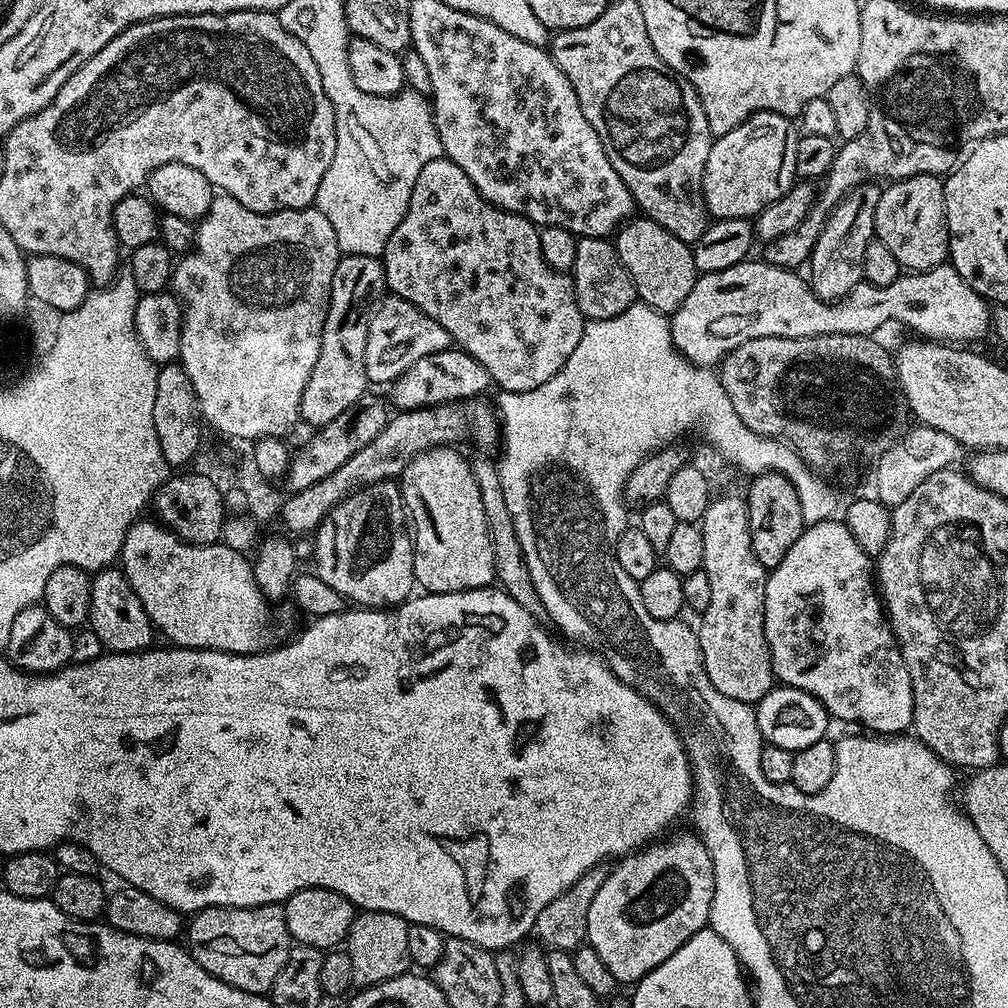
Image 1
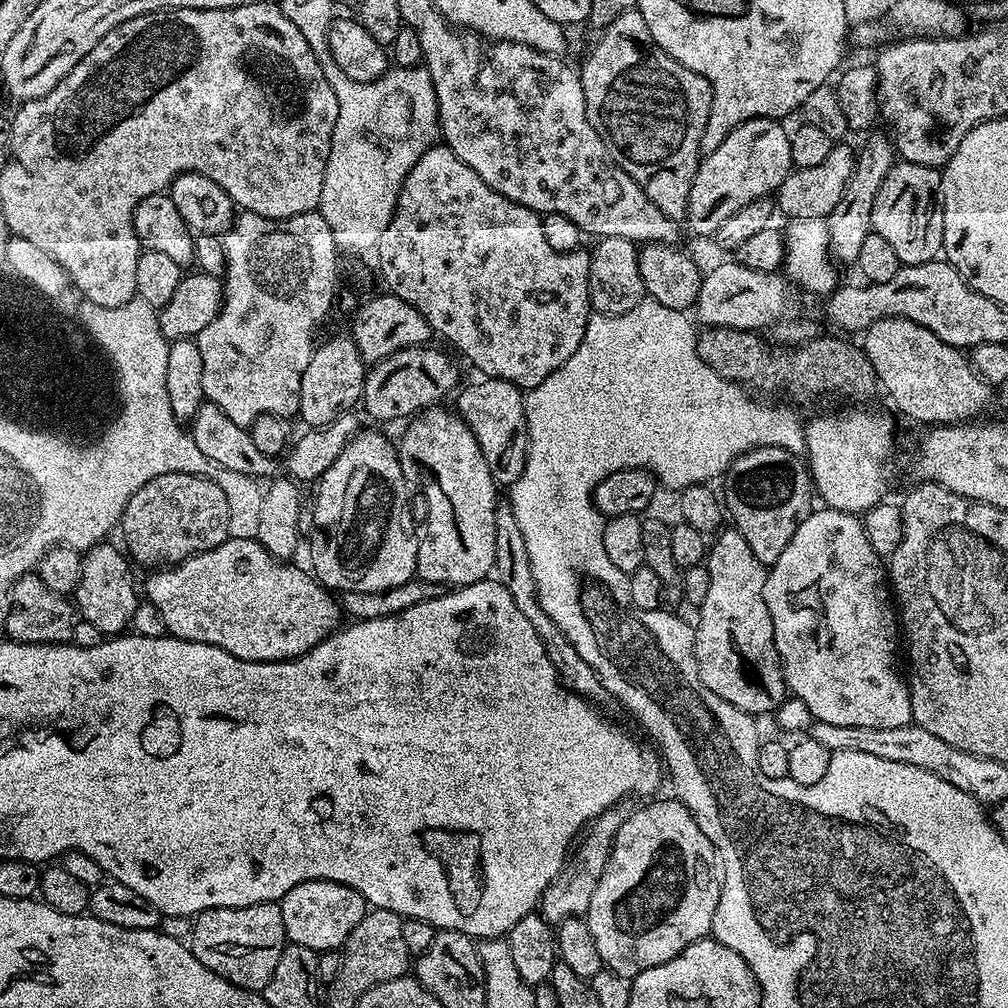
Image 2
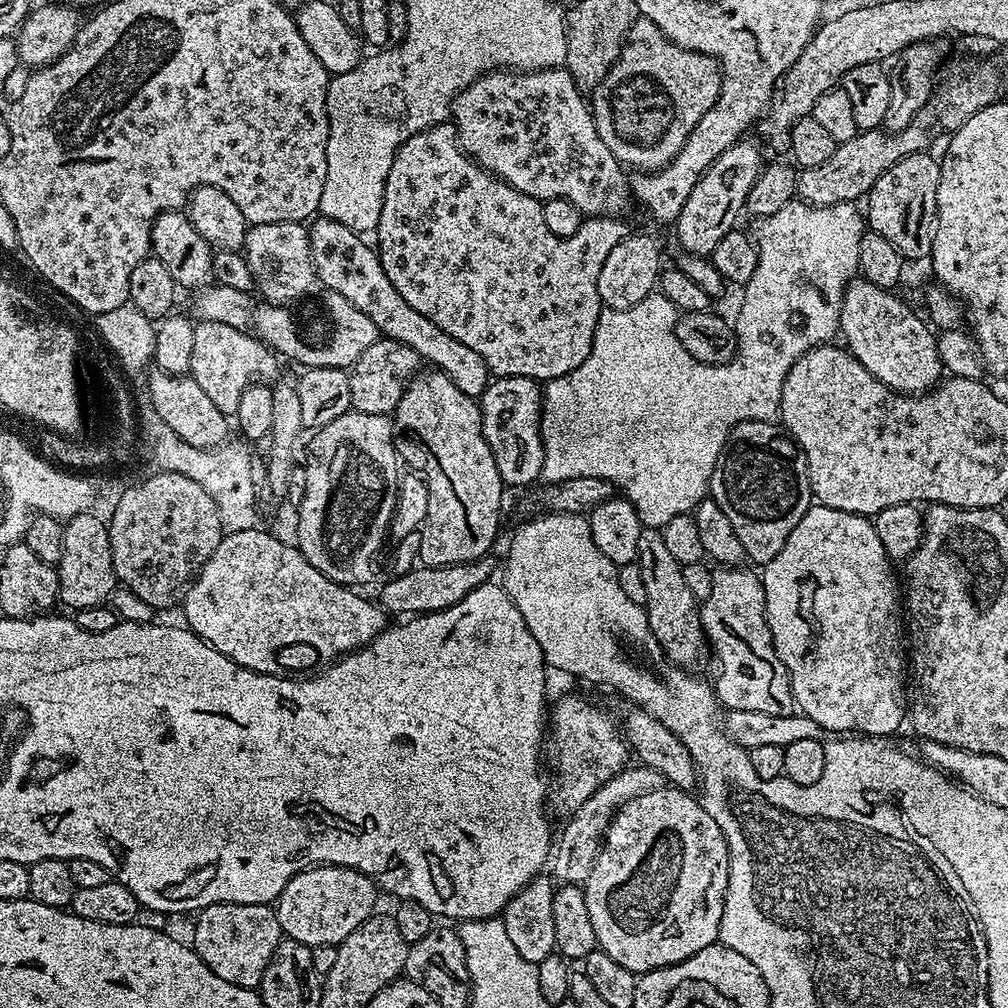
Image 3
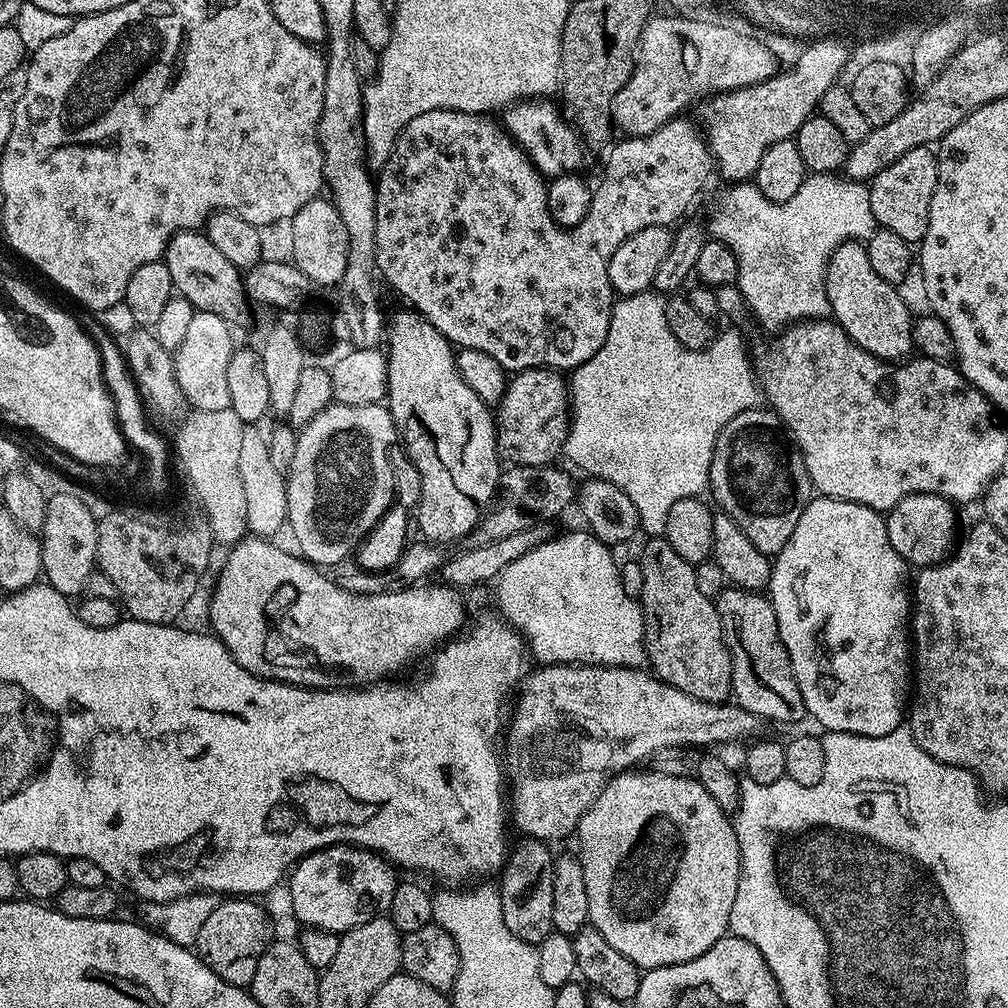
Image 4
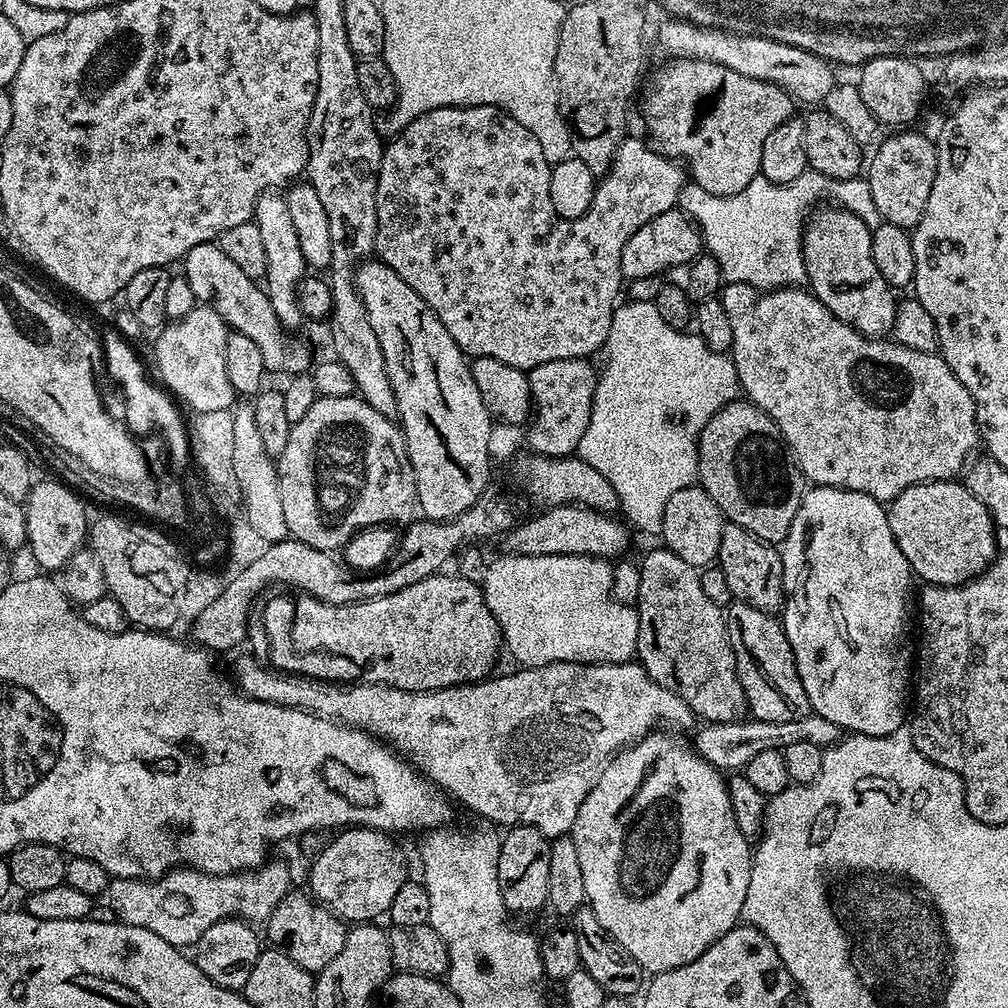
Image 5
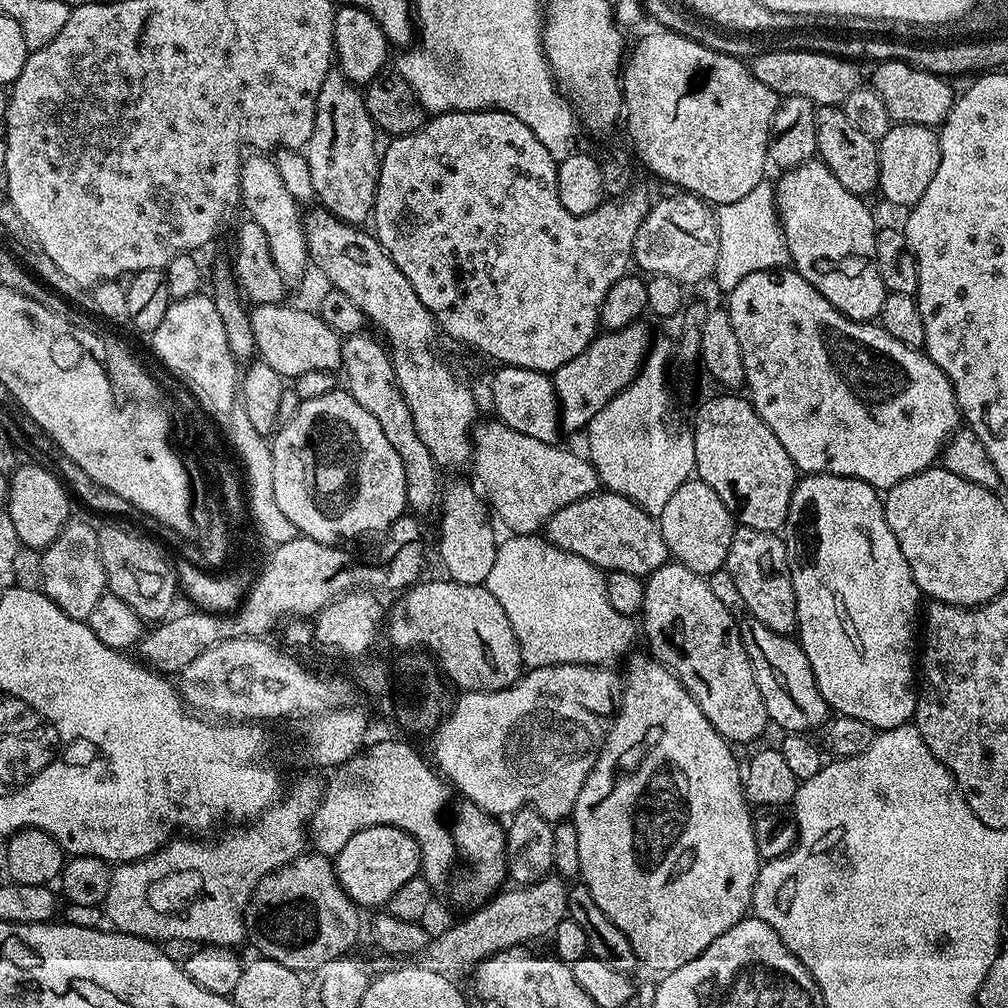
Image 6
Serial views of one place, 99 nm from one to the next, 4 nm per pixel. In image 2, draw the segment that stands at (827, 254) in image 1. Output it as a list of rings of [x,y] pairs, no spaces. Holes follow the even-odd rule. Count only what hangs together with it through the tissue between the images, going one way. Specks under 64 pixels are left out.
[[[884,130],[876,131],[871,131],[865,137],[867,140],[861,152],[858,152],[856,168],[846,190],[843,192],[843,198],[839,200],[837,206],[834,206],[834,210],[826,218],[828,233],[830,234],[828,249],[833,259],[840,264],[844,262],[850,266],[856,262],[863,239],[871,231],[873,206],[878,189],[885,181],[886,174],[896,163],[895,145],[892,143],[889,133]]]

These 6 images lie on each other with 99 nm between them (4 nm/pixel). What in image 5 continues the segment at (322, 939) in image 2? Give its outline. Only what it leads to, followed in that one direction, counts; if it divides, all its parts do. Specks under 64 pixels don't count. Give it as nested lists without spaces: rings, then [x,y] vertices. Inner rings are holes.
[[[349,826],[337,831],[333,840],[311,861],[307,891],[313,900],[329,908],[345,922],[376,922],[390,910],[394,894],[409,879],[408,860],[393,837],[373,828]]]

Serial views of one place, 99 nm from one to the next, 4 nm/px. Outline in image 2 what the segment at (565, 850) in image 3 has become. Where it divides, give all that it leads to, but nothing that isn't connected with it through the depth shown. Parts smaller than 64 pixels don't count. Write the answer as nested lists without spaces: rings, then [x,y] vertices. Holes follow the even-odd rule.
[[[621,802],[614,805],[613,808],[607,808],[584,829],[578,843],[571,849],[564,868],[554,878],[554,882],[550,882],[550,886],[546,886],[546,890],[542,894],[538,912],[543,916],[545,922],[555,926],[567,920],[583,917],[587,913],[590,898],[594,898],[594,890],[598,887],[598,878],[602,878],[602,874],[606,870],[606,862],[610,862],[610,854],[618,830],[630,811],[629,805],[626,805],[627,803]]]

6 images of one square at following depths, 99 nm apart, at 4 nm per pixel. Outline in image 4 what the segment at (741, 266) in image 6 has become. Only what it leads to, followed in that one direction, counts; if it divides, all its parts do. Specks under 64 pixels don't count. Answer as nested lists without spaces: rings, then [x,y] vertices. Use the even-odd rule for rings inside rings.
[[[808,174],[805,175],[802,186],[798,186],[798,194],[786,198],[786,202],[770,202],[770,198],[766,198],[762,194],[762,190],[758,190],[755,183],[752,182],[736,182],[729,188],[732,189],[717,202],[716,209],[712,212],[712,221],[707,221],[706,228],[711,239],[726,242],[726,246],[730,246],[737,258],[742,262],[742,291],[744,293],[744,303],[750,309],[750,312],[753,312],[760,319],[762,327],[776,328],[775,330],[783,330],[802,320],[819,320],[827,317],[832,310],[826,294],[826,282],[824,281],[828,273],[828,259],[832,256],[832,252],[836,247],[845,244],[847,240],[867,242],[878,227],[874,214],[870,210],[868,184],[859,180],[850,180],[843,174]]]

